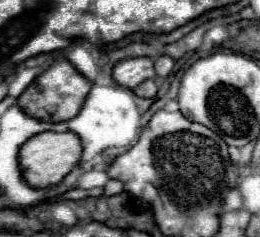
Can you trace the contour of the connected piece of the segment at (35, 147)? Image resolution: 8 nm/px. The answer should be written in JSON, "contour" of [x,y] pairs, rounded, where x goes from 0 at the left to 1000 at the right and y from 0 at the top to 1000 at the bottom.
{"contour":[[[169,553],[131,578],[115,578],[69,646],[77,679],[77,722],[92,764],[123,797],[185,797],[215,772],[231,772],[308,679],[315,654],[315,612],[285,561],[208,561],[208,553]]]}

